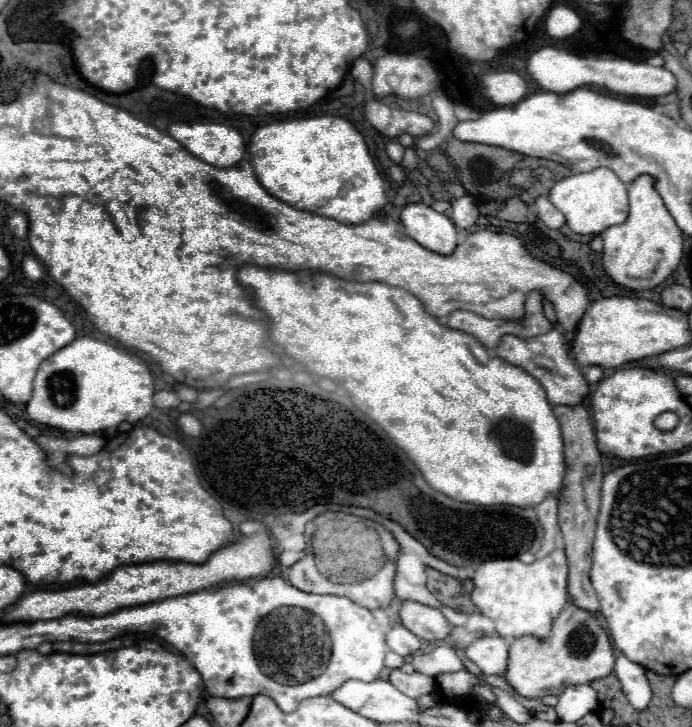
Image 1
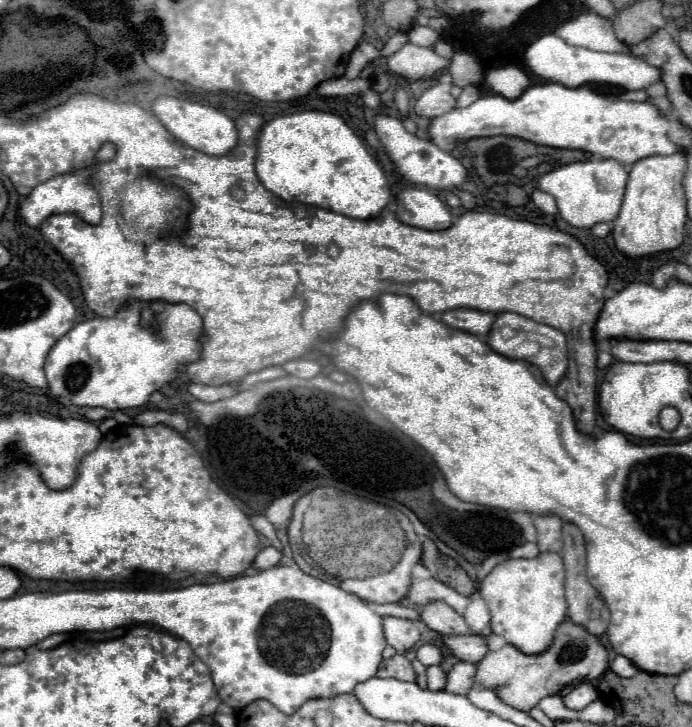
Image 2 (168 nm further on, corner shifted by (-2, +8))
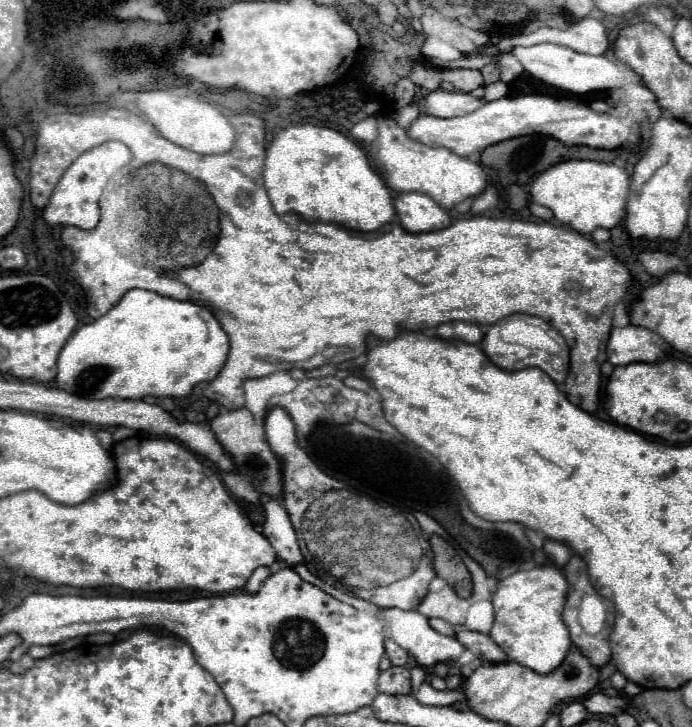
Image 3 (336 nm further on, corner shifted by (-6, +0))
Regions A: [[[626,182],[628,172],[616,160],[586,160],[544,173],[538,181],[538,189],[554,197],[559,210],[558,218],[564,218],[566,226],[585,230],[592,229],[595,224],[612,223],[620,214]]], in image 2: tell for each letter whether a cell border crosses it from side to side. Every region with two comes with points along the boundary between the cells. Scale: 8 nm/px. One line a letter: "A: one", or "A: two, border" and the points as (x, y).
A: one

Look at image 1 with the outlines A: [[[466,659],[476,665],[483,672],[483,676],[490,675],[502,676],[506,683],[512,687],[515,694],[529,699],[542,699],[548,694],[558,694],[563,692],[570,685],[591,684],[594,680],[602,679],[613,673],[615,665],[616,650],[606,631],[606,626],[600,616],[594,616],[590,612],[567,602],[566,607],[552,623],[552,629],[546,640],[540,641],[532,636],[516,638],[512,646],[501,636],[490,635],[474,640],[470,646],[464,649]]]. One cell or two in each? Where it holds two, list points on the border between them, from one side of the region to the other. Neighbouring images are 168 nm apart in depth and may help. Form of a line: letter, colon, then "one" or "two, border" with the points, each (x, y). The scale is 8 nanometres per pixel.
A: two, border (510, 646), (507, 650), (505, 670), (502, 675)

